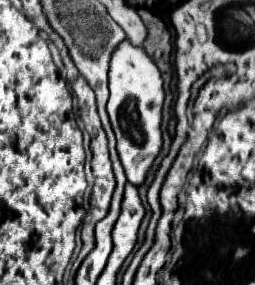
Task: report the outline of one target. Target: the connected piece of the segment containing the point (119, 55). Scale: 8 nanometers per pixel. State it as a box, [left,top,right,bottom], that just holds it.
[107,40,165,186]

